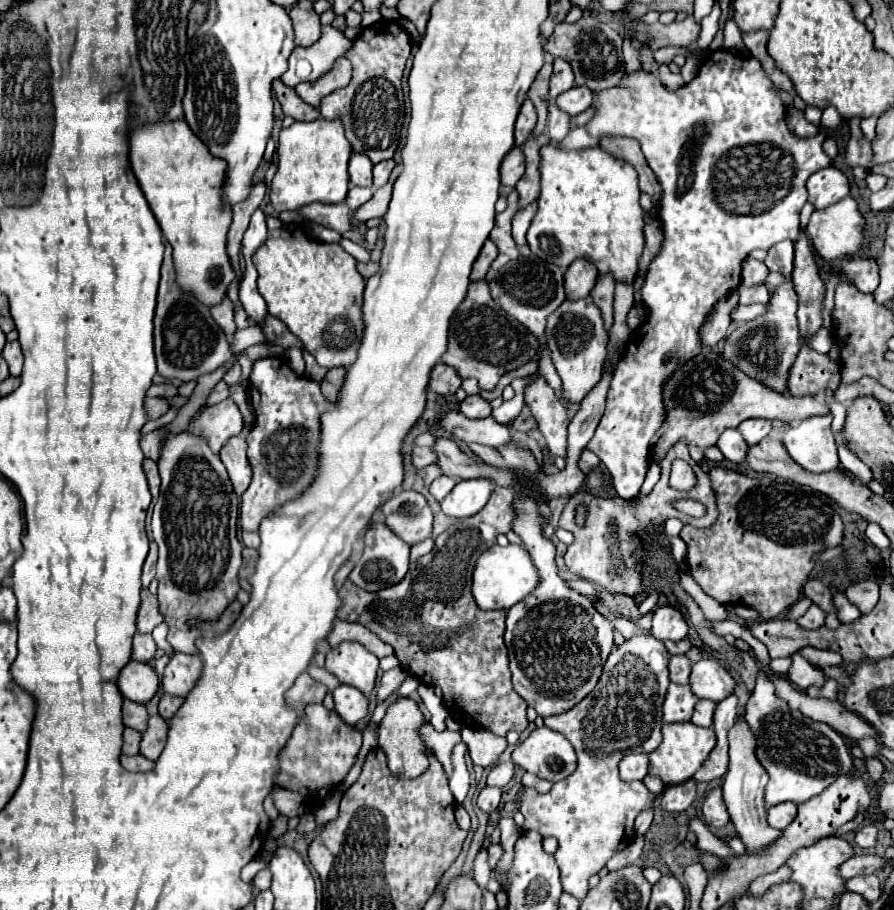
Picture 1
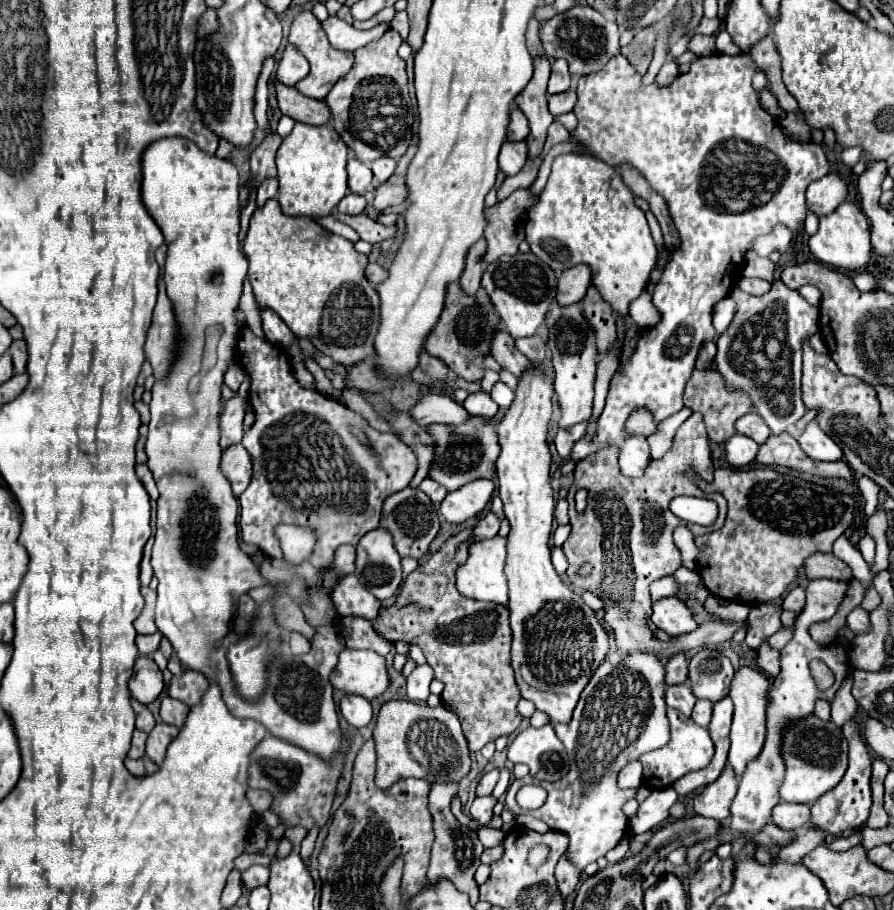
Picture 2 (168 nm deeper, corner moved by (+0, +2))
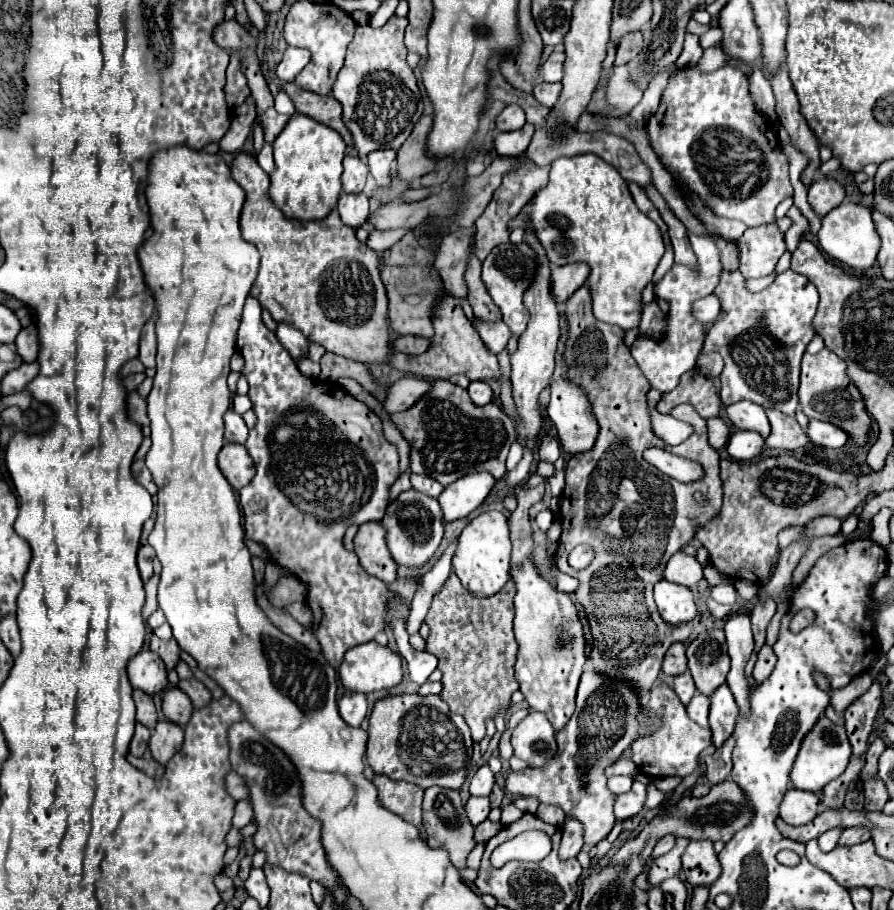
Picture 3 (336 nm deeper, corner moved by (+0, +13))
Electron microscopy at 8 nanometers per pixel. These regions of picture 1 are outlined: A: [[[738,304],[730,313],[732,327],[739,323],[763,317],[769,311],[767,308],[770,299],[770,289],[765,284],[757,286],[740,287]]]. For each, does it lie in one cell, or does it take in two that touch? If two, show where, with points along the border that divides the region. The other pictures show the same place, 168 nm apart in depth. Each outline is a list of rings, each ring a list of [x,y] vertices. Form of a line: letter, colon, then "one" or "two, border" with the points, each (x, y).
A: two, border (766, 304), (750, 303), (739, 305)

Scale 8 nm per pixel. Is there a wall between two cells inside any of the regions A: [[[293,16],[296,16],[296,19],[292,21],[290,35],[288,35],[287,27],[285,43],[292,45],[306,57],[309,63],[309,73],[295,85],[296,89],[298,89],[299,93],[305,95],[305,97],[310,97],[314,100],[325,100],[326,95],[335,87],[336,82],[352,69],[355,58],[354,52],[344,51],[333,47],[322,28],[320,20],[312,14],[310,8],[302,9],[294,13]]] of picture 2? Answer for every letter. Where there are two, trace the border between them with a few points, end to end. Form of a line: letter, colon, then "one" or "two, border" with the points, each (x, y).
A: one

